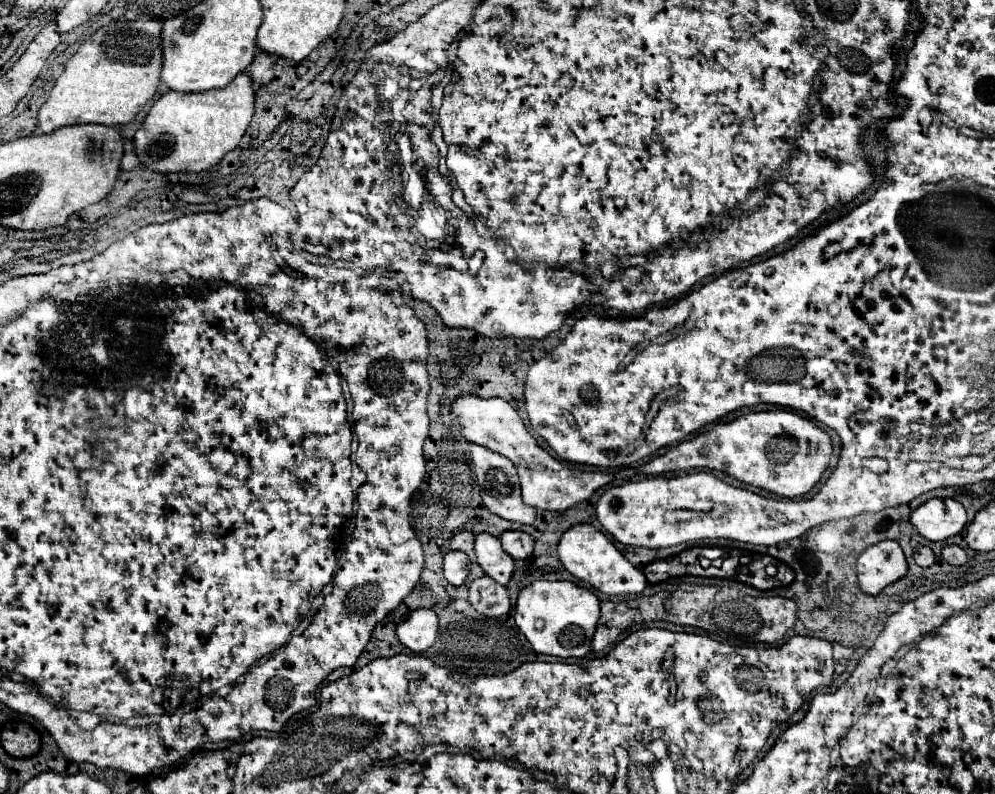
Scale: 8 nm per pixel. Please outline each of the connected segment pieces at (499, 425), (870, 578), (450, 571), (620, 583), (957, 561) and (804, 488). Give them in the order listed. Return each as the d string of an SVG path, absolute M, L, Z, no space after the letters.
M464 395L464 397L456 399L454 413L460 421L462 437L466 441L488 447L488 449L508 457L514 463L518 477L520 477L522 501L530 507L548 509L548 511L566 511L568 507L590 499L596 489L614 481L614 475L610 475L610 473L572 471L568 465L556 461L548 451L544 451L536 443L536 439L528 433L518 411L514 411L508 401L480 399L474 395Z
M896 541L870 545L856 561L858 585L868 595L878 595L886 585L902 579L906 571L906 557Z
M450 551L444 555L444 575L452 585L464 585L470 573L470 559L464 551Z
M574 525L568 529L560 543L558 543L558 555L562 565L578 579L590 583L594 589L602 591L604 595L630 595L630 593L642 593L648 585L644 573L636 569L616 547L614 543L598 531L594 525Z
M944 545L942 547L942 559L948 561L950 565L964 565L968 561L968 555L958 545Z
M752 411L740 415L730 423L716 425L714 429L704 431L694 439L678 443L666 455L638 465L638 471L646 475L658 475L676 469L722 471L742 483L766 489L780 497L794 499L806 495L820 481L822 473L828 469L830 455L832 443L828 433L816 427L810 419L800 417L792 411Z

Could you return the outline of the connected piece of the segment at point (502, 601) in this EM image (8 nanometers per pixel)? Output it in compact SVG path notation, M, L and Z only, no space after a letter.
M484 575L470 583L470 605L486 617L502 617L510 611L508 591Z

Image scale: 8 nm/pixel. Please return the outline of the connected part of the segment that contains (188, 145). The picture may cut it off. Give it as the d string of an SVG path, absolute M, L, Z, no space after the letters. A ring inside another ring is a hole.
M246 71L238 73L238 77L224 89L214 89L214 91L210 89L206 93L168 91L160 99L156 99L142 127L136 131L136 137L134 137L136 155L142 165L162 173L180 173L180 171L198 173L198 171L210 169L224 157L224 153L232 151L240 143L242 135L246 133L252 121L252 115L254 115L254 85Z

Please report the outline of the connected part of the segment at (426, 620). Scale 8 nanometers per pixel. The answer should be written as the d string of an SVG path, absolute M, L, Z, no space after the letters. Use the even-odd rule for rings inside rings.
M432 609L412 611L398 627L398 639L414 653L422 653L432 647L438 633L438 617Z

